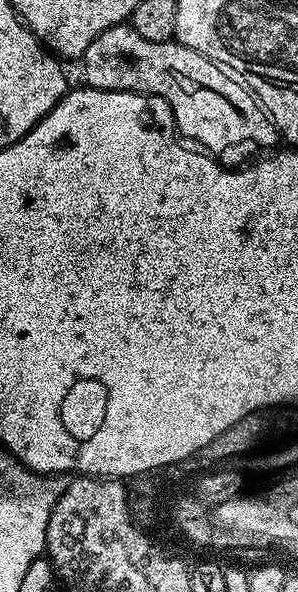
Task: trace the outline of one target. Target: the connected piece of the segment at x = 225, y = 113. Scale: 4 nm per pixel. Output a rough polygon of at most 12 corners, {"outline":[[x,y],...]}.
{"outline":[[109,27],[81,61],[101,91],[158,95],[207,152],[279,146],[253,94],[177,42]]}

